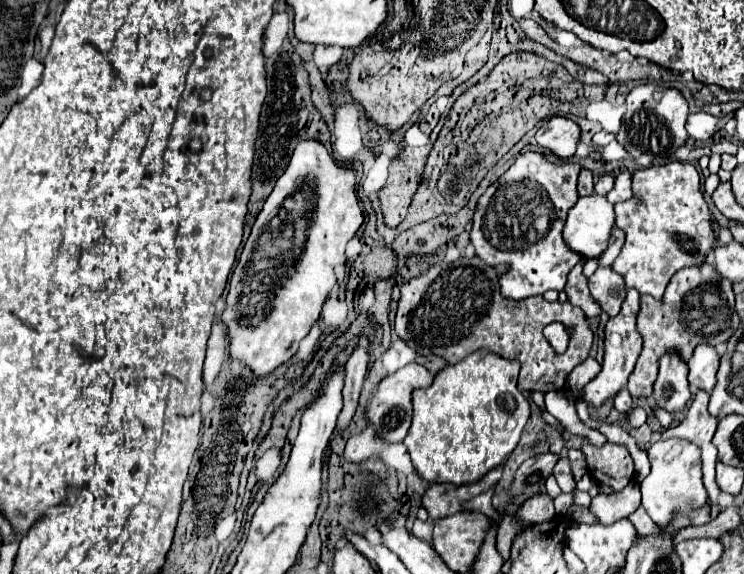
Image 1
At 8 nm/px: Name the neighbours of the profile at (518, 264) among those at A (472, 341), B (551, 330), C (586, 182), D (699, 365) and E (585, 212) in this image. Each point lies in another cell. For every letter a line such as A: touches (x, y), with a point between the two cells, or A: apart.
A: touches (498, 281)
B: apart
C: touches (577, 183)
D: apart
E: touches (563, 228)

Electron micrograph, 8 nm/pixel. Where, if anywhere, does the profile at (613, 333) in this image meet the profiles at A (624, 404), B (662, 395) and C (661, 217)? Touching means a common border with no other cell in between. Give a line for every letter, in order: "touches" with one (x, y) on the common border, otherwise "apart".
A: touches (618, 392)
B: apart
C: touches (635, 289)

